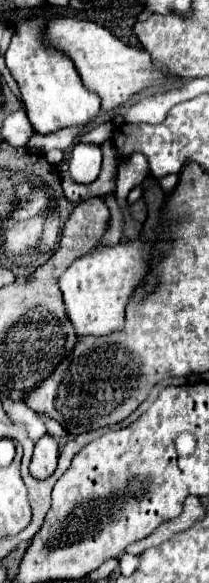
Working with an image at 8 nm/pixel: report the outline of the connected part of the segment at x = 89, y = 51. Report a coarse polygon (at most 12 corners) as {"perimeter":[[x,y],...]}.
{"perimeter":[[46,21],[44,39],[68,55],[88,91],[112,111],[164,83],[148,51],[104,25]]}

